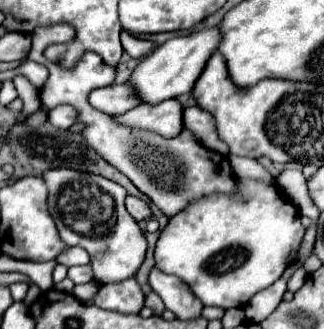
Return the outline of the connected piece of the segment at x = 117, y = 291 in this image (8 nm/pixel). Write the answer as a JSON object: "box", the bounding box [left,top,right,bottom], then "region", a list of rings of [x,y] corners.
{"box":[94,279,144,313],"region":[[[136,279],[110,283],[108,287],[100,285],[98,295],[94,297],[94,305],[120,313],[140,313],[140,309],[144,307],[144,293]]]}

